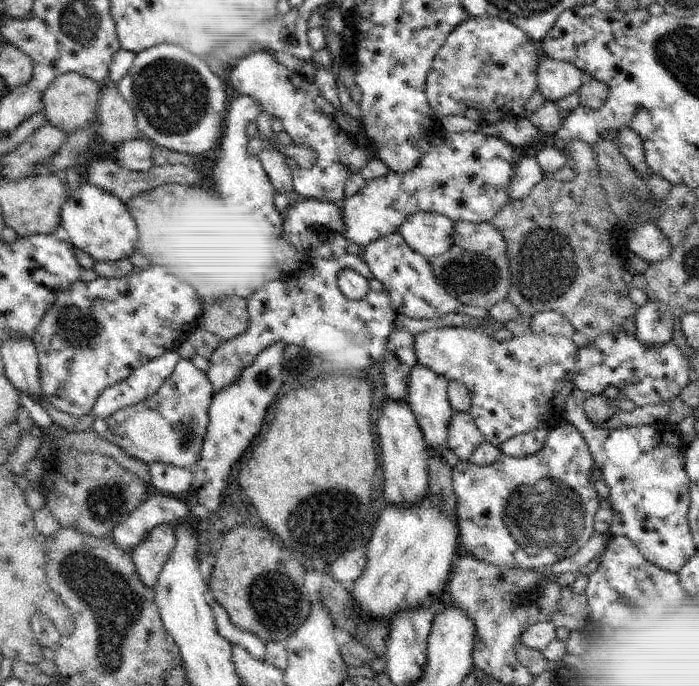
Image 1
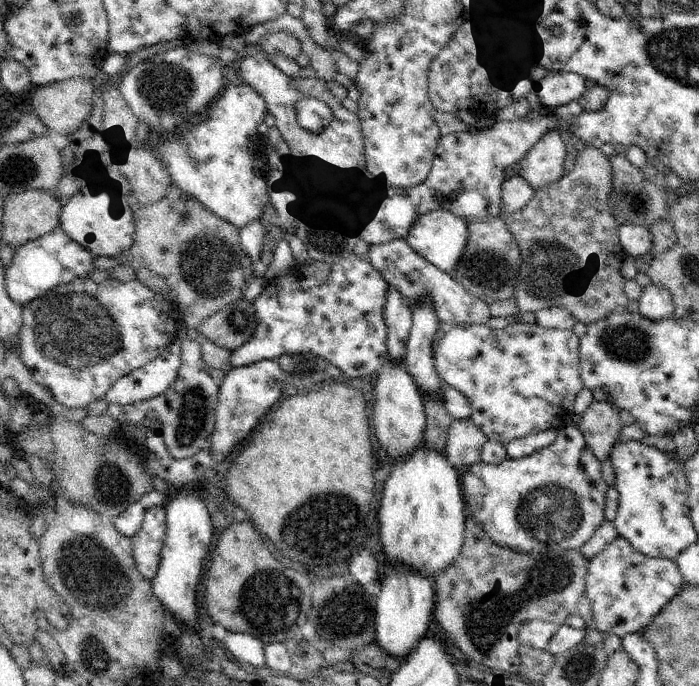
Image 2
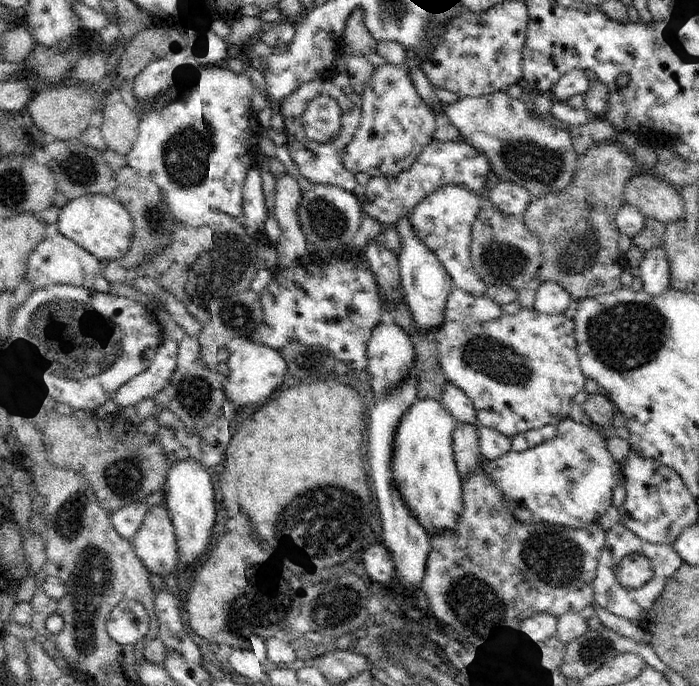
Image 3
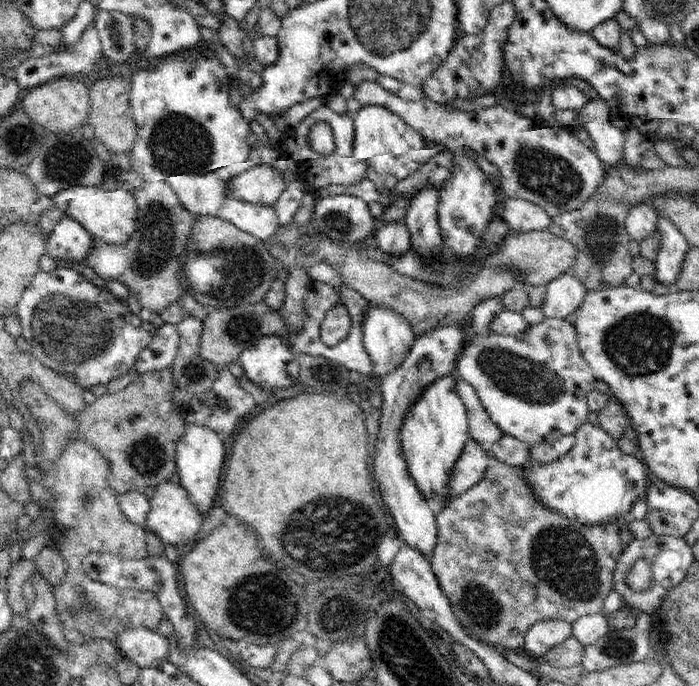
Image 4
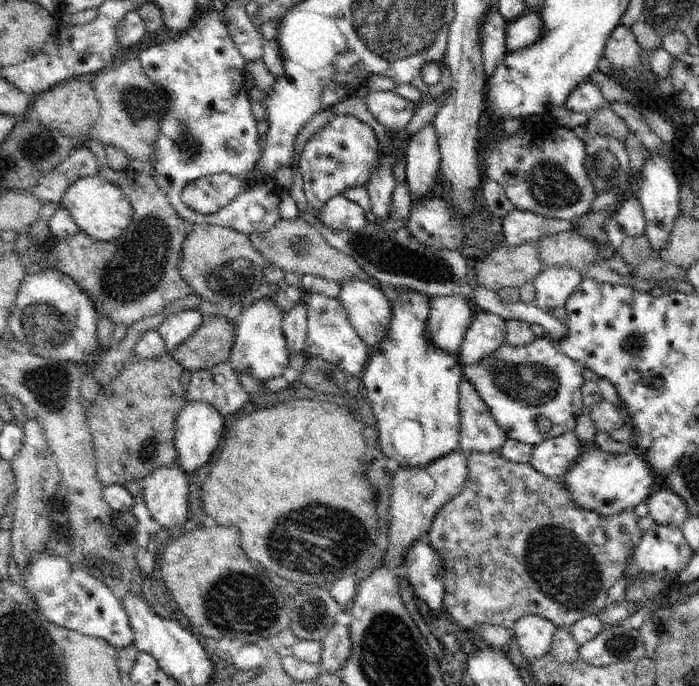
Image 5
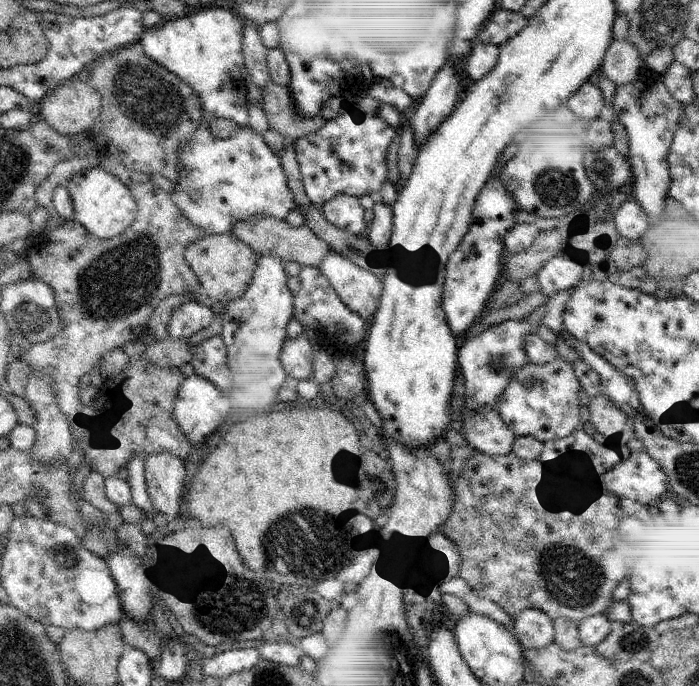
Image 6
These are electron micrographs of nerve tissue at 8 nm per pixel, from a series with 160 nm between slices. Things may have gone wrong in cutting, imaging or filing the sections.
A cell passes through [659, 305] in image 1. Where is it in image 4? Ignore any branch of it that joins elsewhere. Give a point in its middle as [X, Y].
[669, 261]

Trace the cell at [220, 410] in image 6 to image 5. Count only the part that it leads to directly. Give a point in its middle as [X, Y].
[198, 431]

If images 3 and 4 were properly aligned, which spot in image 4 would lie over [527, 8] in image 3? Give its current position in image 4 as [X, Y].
[519, 18]

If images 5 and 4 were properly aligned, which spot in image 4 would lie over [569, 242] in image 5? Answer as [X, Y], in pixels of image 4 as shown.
[578, 241]

